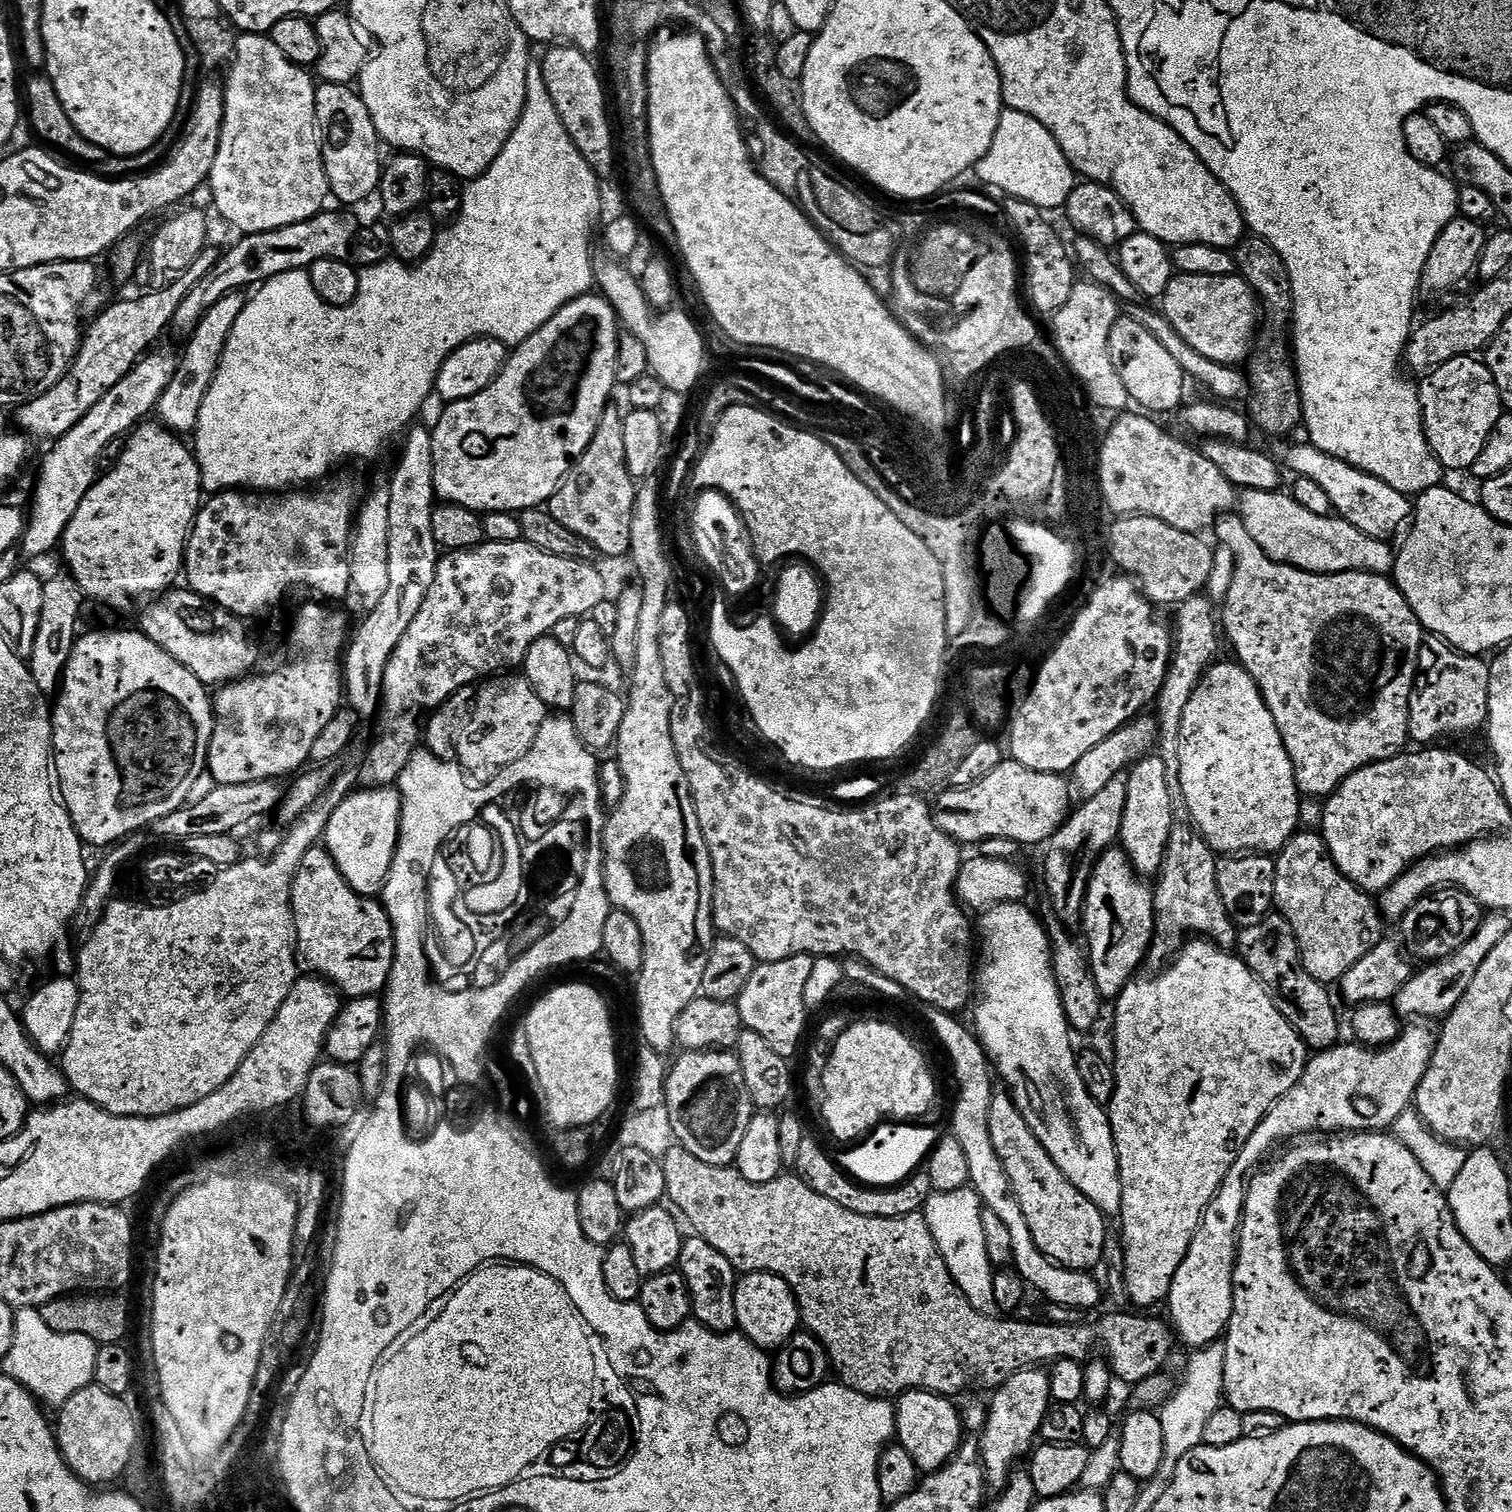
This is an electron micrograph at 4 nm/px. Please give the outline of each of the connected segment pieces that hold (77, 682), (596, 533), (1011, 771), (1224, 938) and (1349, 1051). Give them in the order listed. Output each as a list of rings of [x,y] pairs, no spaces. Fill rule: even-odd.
[[[116,628],[113,632],[88,632],[85,636],[83,633],[72,647],[70,658],[64,667],[64,678],[54,696],[56,705],[52,708],[50,748],[54,753],[54,776],[58,781],[58,796],[64,809],[70,814],[81,841],[88,846],[93,844],[96,848],[107,849],[109,846],[115,846],[132,833],[147,829],[166,814],[184,807],[189,779],[194,772],[192,755],[196,752],[196,720],[207,721],[212,716],[209,689],[198,682],[198,678],[194,678],[194,674],[190,674],[190,670],[186,670],[182,662],[170,658],[170,654],[162,650],[162,646],[150,642],[150,638],[146,638],[143,631],[135,631],[123,632],[122,629]]]
[[[616,405],[608,406],[590,446],[569,469],[559,490],[546,505],[552,518],[588,541],[599,555],[608,557],[626,556],[631,551],[632,535],[629,530],[638,491],[637,483],[626,466],[623,417]]]
[[[1011,758],[1001,759],[999,766],[990,770],[986,778],[971,784],[969,788],[944,790],[936,798],[934,811],[931,813],[932,820],[940,832],[961,846],[977,846],[990,839],[1006,839],[1017,846],[1040,843],[1043,845],[1052,839],[1052,835],[1063,826],[1070,815],[1070,784],[1063,775],[1054,772],[1031,772]]]
[[[1173,807],[1172,829],[1168,835],[1162,866],[1154,880],[1152,894],[1152,908],[1156,911],[1155,935],[1158,937],[1150,949],[1153,957],[1157,956],[1163,962],[1171,961],[1181,941],[1193,934],[1215,942],[1224,950],[1233,947],[1238,932],[1218,894],[1217,859],[1217,853],[1213,852],[1204,837],[1196,831],[1187,808]]]
[[[1416,1022],[1413,1025],[1413,1028],[1405,1027],[1399,1038],[1385,1048],[1365,1048],[1355,1042],[1347,1042],[1348,1044],[1340,1042],[1327,1052],[1315,1053],[1309,1059],[1308,1065],[1304,1067],[1302,1078],[1298,1078],[1296,1085],[1268,1111],[1266,1118],[1258,1122],[1254,1134],[1250,1134],[1246,1146],[1242,1146],[1234,1166],[1230,1166],[1222,1186],[1216,1191],[1215,1198],[1208,1203],[1200,1229],[1194,1234],[1186,1250],[1186,1258],[1182,1258],[1182,1266],[1178,1266],[1172,1279],[1170,1294],[1166,1301],[1166,1309],[1168,1308],[1169,1312],[1167,1315],[1170,1317],[1170,1323],[1179,1343],[1181,1340],[1188,1350],[1215,1344],[1227,1333],[1228,1323],[1234,1310],[1236,1246],[1240,1242],[1240,1223],[1244,1217],[1244,1194],[1248,1191],[1249,1177],[1277,1149],[1297,1138],[1304,1138],[1309,1134],[1355,1134],[1357,1132],[1384,1132],[1391,1129],[1395,1120],[1413,1107],[1416,1091],[1430,1066],[1430,1058],[1436,1049],[1437,1033],[1431,1032],[1428,1029],[1431,1027],[1427,1023]]]

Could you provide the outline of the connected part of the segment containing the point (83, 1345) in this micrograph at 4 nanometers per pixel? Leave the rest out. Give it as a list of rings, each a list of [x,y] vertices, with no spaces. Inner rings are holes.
[[[22,1308],[16,1312],[14,1346],[10,1346],[10,1354],[2,1361],[2,1372],[17,1380],[41,1405],[59,1408],[78,1390],[93,1383],[98,1348],[86,1335],[64,1335],[50,1330],[42,1322],[40,1309]]]

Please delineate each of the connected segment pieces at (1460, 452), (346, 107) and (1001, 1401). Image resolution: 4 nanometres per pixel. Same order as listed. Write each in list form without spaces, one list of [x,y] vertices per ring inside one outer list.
[[[1459,356],[1442,366],[1432,369],[1419,381],[1420,409],[1424,419],[1424,433],[1428,445],[1441,469],[1471,469],[1482,454],[1490,430],[1502,415],[1500,391],[1490,374],[1488,365],[1476,356]]]
[[[321,83],[316,90],[316,113],[324,136],[324,165],[331,195],[337,196],[344,206],[356,206],[352,204],[360,204],[371,196],[373,199],[382,175],[382,141],[359,91],[347,84]]]
[[[1040,1366],[1024,1368],[1021,1372],[1015,1372],[1001,1388],[995,1389],[991,1395],[992,1405],[987,1405],[986,1419],[982,1431],[979,1433],[978,1443],[987,1487],[991,1491],[993,1488],[993,1493],[999,1494],[1004,1491],[1009,1476],[1019,1465],[1016,1463],[1020,1459],[1023,1461],[1033,1451],[1040,1435],[1042,1418],[1046,1418],[1053,1398],[1050,1394],[1048,1372]]]

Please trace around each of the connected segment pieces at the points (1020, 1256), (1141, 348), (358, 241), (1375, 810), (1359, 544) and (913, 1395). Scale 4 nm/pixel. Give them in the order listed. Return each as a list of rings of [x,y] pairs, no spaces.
[[[936,1008],[925,1009],[926,1018],[930,1021],[937,1038],[944,1046],[948,1060],[952,1063],[952,1072],[956,1075],[956,1105],[952,1108],[951,1135],[958,1138],[962,1151],[966,1153],[966,1162],[970,1166],[969,1185],[978,1194],[980,1203],[985,1208],[994,1210],[995,1216],[1008,1227],[1010,1239],[1014,1245],[1011,1267],[1023,1278],[1025,1285],[1032,1288],[1040,1296],[1045,1296],[1052,1304],[1060,1308],[1077,1308],[1084,1312],[1087,1308],[1096,1308],[1100,1304],[1102,1284],[1095,1280],[1092,1272],[1076,1272],[1073,1268],[1063,1268],[1054,1263],[1034,1242],[1034,1234],[1030,1234],[1030,1222],[1026,1222],[1026,1214],[1022,1214],[1022,1206],[1018,1206],[1018,1198],[1012,1193],[1012,1183],[994,1150],[994,1142],[990,1139],[990,1106],[994,1089],[994,1072],[990,1067],[988,1055],[984,1052],[976,1034],[968,1027],[962,1026],[955,1015],[940,1012]]]
[[[1129,318],[1118,319],[1110,334],[1109,354],[1117,373],[1125,383],[1126,390],[1129,391],[1133,405],[1141,404],[1142,407],[1149,408],[1144,409],[1149,413],[1172,411],[1175,413],[1181,407],[1180,399],[1184,396],[1186,375],[1178,362],[1170,356],[1170,351],[1158,342],[1150,330]]]
[[[322,210],[314,218],[310,218],[306,222],[294,222],[290,226],[282,226],[278,230],[249,232],[241,235],[239,237],[240,241],[229,252],[225,251],[221,255],[220,261],[213,266],[210,274],[206,274],[206,278],[202,278],[202,282],[198,282],[198,286],[194,286],[194,290],[190,290],[190,294],[186,294],[186,298],[182,298],[182,306],[178,306],[178,314],[174,314],[172,319],[172,328],[175,331],[184,332],[183,334],[191,334],[198,326],[198,322],[206,314],[206,310],[210,310],[210,306],[214,306],[214,302],[218,302],[218,298],[222,298],[231,292],[247,289],[247,284],[252,284],[251,286],[265,284],[265,282],[272,280],[278,274],[302,272],[311,269],[312,264],[319,260],[341,260],[355,266],[357,269],[363,270],[375,264],[380,264],[383,260],[389,259],[393,255],[391,230],[387,223],[363,224],[352,213],[355,211],[328,211]]]
[[[1428,746],[1416,750],[1420,752],[1408,750],[1360,768],[1323,801],[1324,821],[1319,831],[1328,847],[1328,855],[1335,862],[1336,869],[1363,892],[1385,892],[1411,864],[1425,856],[1462,848],[1473,840],[1499,833],[1496,831],[1500,828],[1502,797],[1493,773],[1471,764],[1462,753],[1447,752],[1444,748],[1447,747]]]
[[[1246,491],[1238,498],[1238,514],[1257,546],[1275,562],[1296,566],[1307,572],[1336,574],[1340,571],[1364,571],[1391,575],[1395,551],[1384,540],[1362,534],[1337,516],[1318,516],[1304,510],[1293,497],[1283,491]]]
[[[905,1392],[895,1401],[896,1434],[899,1447],[914,1458],[921,1473],[936,1472],[952,1461],[962,1443],[962,1412],[955,1408],[953,1401],[937,1392]]]

